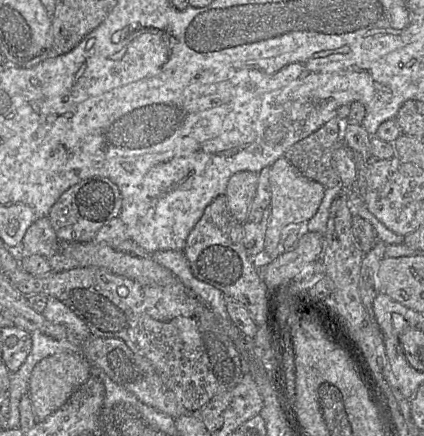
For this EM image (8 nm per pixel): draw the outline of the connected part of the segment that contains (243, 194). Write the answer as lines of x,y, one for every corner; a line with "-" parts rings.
241,171
233,174
227,184
225,197
230,214
243,224
256,194
258,173

